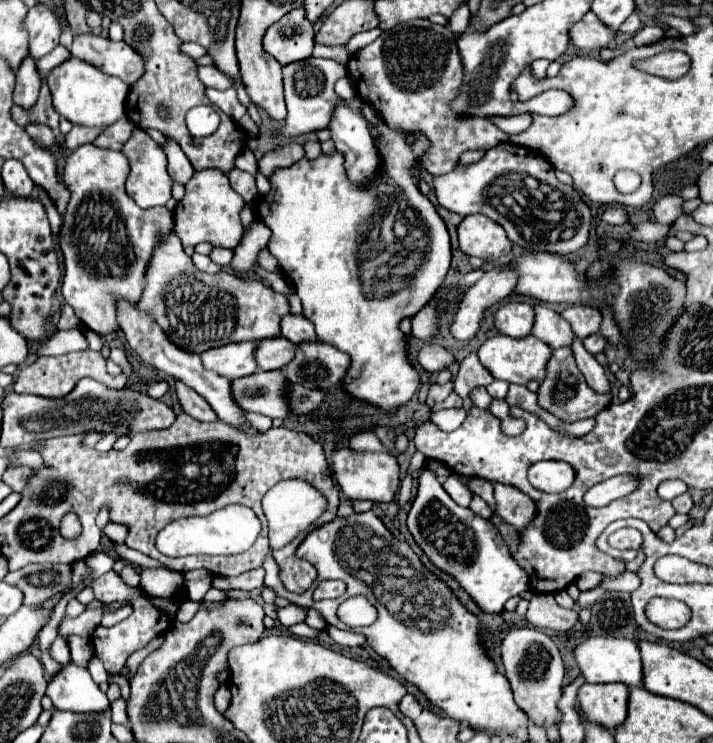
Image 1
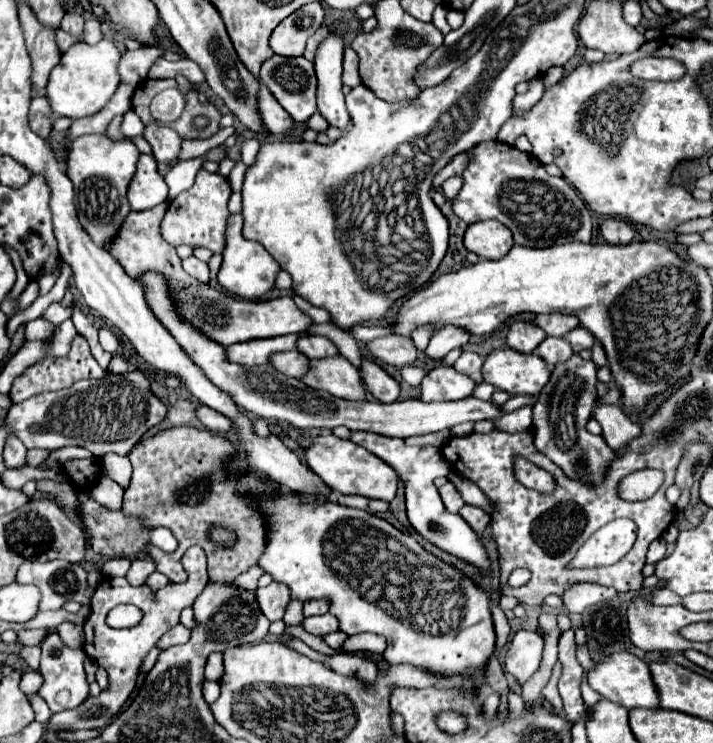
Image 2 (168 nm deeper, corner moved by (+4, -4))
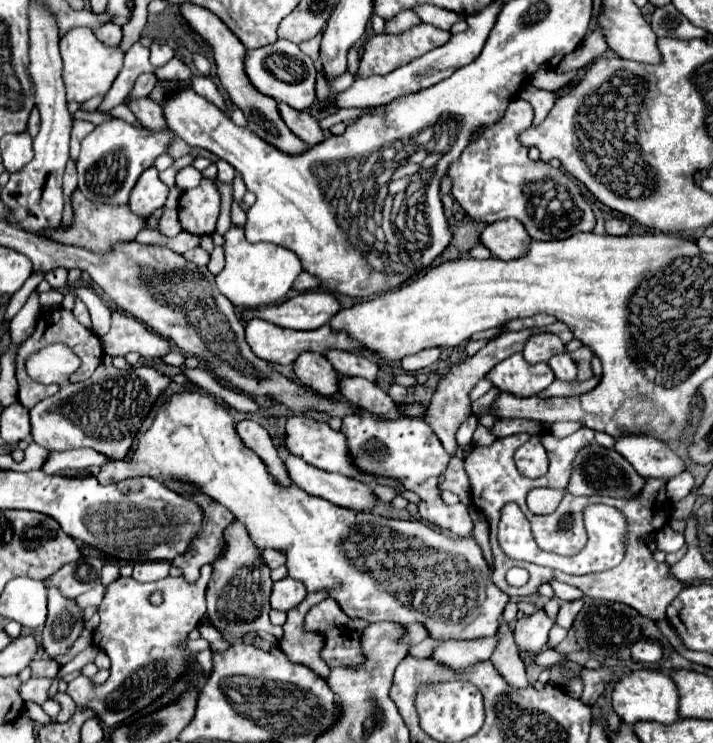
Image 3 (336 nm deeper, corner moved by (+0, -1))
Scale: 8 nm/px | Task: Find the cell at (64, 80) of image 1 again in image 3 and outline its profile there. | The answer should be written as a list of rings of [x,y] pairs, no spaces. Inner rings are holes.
[[[72,28],[60,40],[60,54],[64,60],[62,78],[66,86],[66,100],[78,104],[94,96],[104,96],[124,66],[124,50],[118,46],[104,46],[104,42],[100,42],[90,28]]]

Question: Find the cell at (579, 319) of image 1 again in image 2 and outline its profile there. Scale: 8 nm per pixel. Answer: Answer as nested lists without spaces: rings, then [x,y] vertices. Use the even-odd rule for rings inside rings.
[[[552,313],[552,315],[536,315],[532,319],[536,325],[540,325],[548,335],[564,335],[568,333],[568,329],[574,329],[578,327],[580,323],[576,321],[576,317],[572,315],[562,315],[562,313]]]

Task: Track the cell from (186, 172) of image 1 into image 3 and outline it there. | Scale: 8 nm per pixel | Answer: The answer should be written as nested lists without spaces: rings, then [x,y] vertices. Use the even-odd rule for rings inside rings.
[[[150,98],[134,100],[134,102],[130,102],[128,108],[136,114],[136,118],[138,118],[146,128],[150,128],[150,130],[168,130],[168,124],[164,122],[164,112],[162,112],[162,108],[160,108],[156,102],[152,102]]]

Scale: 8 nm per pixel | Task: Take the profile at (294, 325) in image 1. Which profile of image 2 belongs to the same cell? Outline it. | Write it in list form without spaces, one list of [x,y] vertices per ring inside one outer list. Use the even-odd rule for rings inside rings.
[[[312,335],[312,337],[302,337],[298,351],[302,351],[306,357],[310,359],[324,359],[324,357],[334,357],[338,353],[336,345],[320,335]]]

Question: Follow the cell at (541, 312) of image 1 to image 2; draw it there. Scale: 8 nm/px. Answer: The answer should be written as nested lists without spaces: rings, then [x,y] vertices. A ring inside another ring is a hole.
[[[548,337],[544,341],[544,345],[540,345],[536,349],[536,355],[542,357],[546,361],[546,365],[552,369],[554,365],[568,361],[574,355],[574,351],[562,337]]]

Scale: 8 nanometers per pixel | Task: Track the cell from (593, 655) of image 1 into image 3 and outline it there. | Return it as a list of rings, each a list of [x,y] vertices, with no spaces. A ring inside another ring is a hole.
[[[634,670],[620,676],[612,690],[612,708],[620,720],[634,724],[638,720],[656,720],[662,724],[672,724],[678,720],[678,692],[670,676],[658,670]]]

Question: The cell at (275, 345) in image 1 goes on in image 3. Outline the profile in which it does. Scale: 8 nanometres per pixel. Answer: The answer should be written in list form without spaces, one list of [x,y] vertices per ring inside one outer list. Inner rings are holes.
[[[300,354],[300,358],[296,358],[294,362],[294,374],[304,386],[316,390],[318,394],[334,396],[338,392],[338,372],[328,364],[322,354]]]

